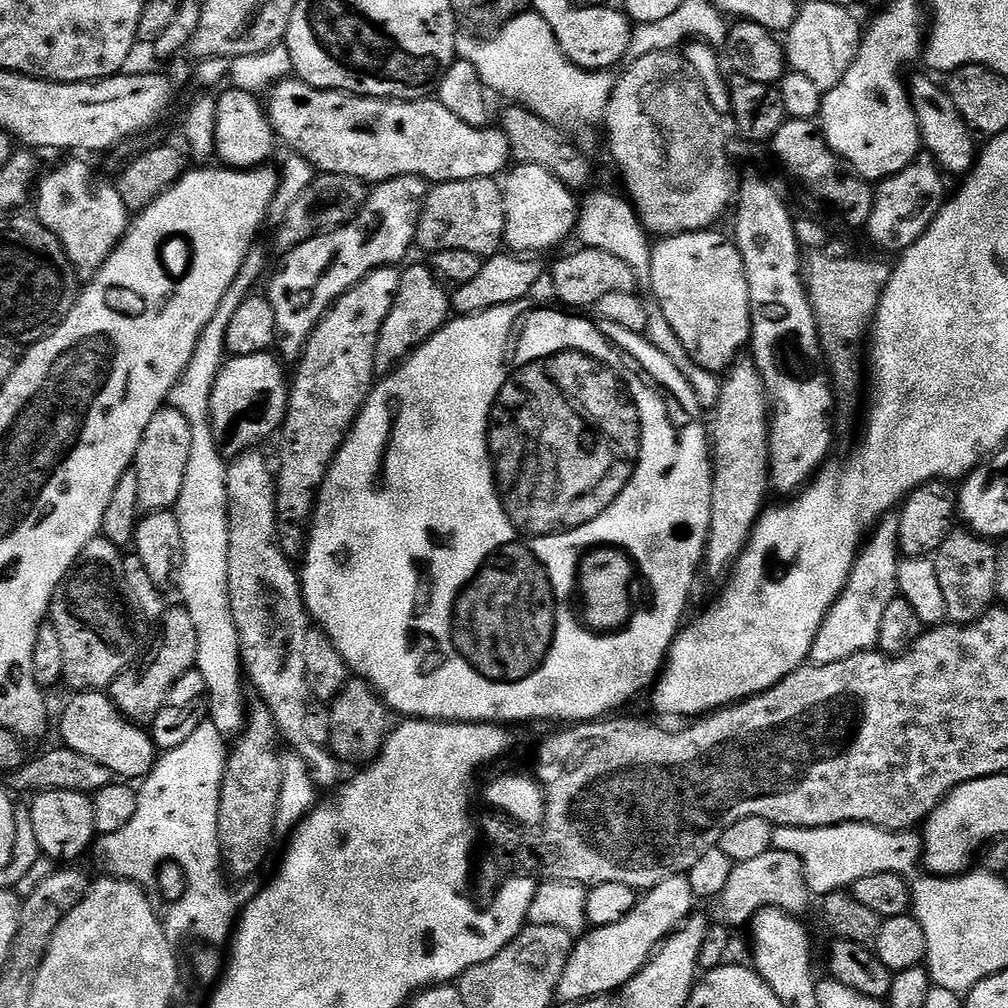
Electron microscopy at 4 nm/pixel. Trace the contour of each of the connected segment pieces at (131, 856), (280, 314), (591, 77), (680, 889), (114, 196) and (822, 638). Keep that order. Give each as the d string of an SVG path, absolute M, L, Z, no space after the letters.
M211 718L203 720L182 742L182 746L167 749L157 759L152 771L144 777L139 785L138 811L134 818L130 818L127 826L122 830L114 830L114 834L100 836L95 841L94 852L100 855L100 860L109 868L111 875L118 880L135 881L136 872L155 873L165 860L173 860L186 870L188 885L186 894L176 904L167 910L166 931L173 941L201 940L204 946L227 945L234 935L234 929L240 919L242 911L241 901L236 901L234 893L228 889L224 881L226 865L224 851L220 849L220 791L224 781L224 772L228 768L229 741L220 733L218 726L214 726Z
M399 176L385 180L369 191L362 210L349 224L331 228L321 236L310 238L288 252L272 276L266 295L274 306L276 323L275 351L285 361L299 361L312 331L320 320L350 289L356 288L371 272L399 265L409 259L408 251L416 244L416 227L428 196L429 185L418 176Z
M529 10L521 16L516 16L507 26L495 33L494 38L472 39L476 40L468 40L465 44L463 41L459 45L458 56L476 67L489 93L496 95L497 92L498 95L505 96L508 102L528 108L557 128L571 130L573 133L584 132L603 121L612 92L616 88L617 77L611 71L588 71L579 68L565 58L559 48L559 42L555 40L554 30L536 11Z
M687 875L666 878L666 882L647 889L622 922L585 931L575 941L566 970L562 972L562 982L558 982L556 995L559 1003L574 1006L579 1000L619 993L647 966L656 949L693 915L695 908L692 907L697 904Z
M68 160L47 172L48 169L39 177L38 187L34 192L34 215L42 226L46 226L46 230L50 230L60 239L77 273L95 274L106 262L106 258L110 258L112 251L120 245L120 239L128 228L130 213L126 202L122 202L122 194L118 194L118 190L111 183L96 184L96 176L84 160Z
M891 512L877 521L867 542L857 555L851 576L843 593L836 599L816 635L812 664L832 665L845 661L856 653L871 651L880 639L883 611L897 599L899 584L897 570L900 568L900 543L898 542L899 513Z

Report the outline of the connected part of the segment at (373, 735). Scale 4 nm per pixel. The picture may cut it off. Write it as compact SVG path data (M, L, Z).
M363 678L349 679L348 685L330 704L330 738L327 747L345 765L364 766L379 756L390 731L390 709L380 693Z

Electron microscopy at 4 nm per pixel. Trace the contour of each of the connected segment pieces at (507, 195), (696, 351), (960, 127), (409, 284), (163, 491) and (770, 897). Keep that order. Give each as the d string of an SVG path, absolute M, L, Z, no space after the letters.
M516 164L503 177L502 187L504 189L504 213L506 214L504 244L513 253L540 254L536 252L548 252L551 248L558 247L568 235L571 237L575 233L576 217L578 215L577 197L572 197L575 196L573 189L568 188L554 174L550 174L550 170L542 170L542 166Z
M705 230L703 232L684 232L681 236L663 237L652 249L652 275L650 277L650 285L652 284L652 292L655 303L660 305L662 314L666 314L666 322L670 322L670 326L674 326L674 334L678 334L682 346L686 346L686 350L690 350L690 358L694 358L694 362L698 362L698 366L706 366L706 370L717 374L724 374L731 369L732 365L737 363L740 351L749 347L752 339L752 311L750 310L750 290L746 282L746 274L744 273L744 259L740 257L740 252L736 249L735 243L731 239L728 240L724 236L719 236L716 230Z
M931 75L928 76L916 76L910 80L912 109L920 124L920 143L926 149L927 155L939 164L941 173L947 174L949 177L952 175L963 178L976 165L977 137L962 118L962 114L958 114L958 106L954 106L947 91L941 85L939 88L931 80L931 78L933 79Z
M427 263L412 264L401 271L396 301L380 327L378 342L374 350L374 366L377 377L383 378L401 362L408 359L420 345L436 332L441 332L453 315L450 292Z
M159 408L142 434L142 442L136 451L134 470L138 474L138 502L145 513L175 509L178 494L182 494L182 482L186 482L186 465L190 462L192 427L177 408Z
M772 847L766 854L753 858L751 862L732 865L732 873L726 881L726 890L722 890L718 897L718 905L724 911L723 919L729 925L748 926L766 908L781 908L783 912L804 914L800 912L807 910L808 900L810 901L810 893L802 858Z

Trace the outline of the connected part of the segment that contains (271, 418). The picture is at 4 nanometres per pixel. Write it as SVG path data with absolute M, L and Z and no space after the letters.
M271 351L249 356L232 356L220 365L214 390L210 394L209 420L212 422L218 450L225 458L235 458L251 452L263 440L281 431L288 415L290 380L284 377L285 365L279 355Z

